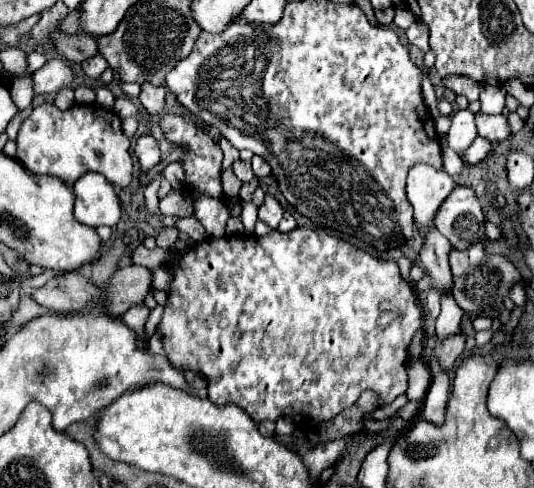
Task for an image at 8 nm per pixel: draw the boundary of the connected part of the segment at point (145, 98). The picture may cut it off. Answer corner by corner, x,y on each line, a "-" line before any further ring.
149,81
141,85
139,103
147,109
147,113
159,115
163,111
163,99
165,99
165,87
155,87

